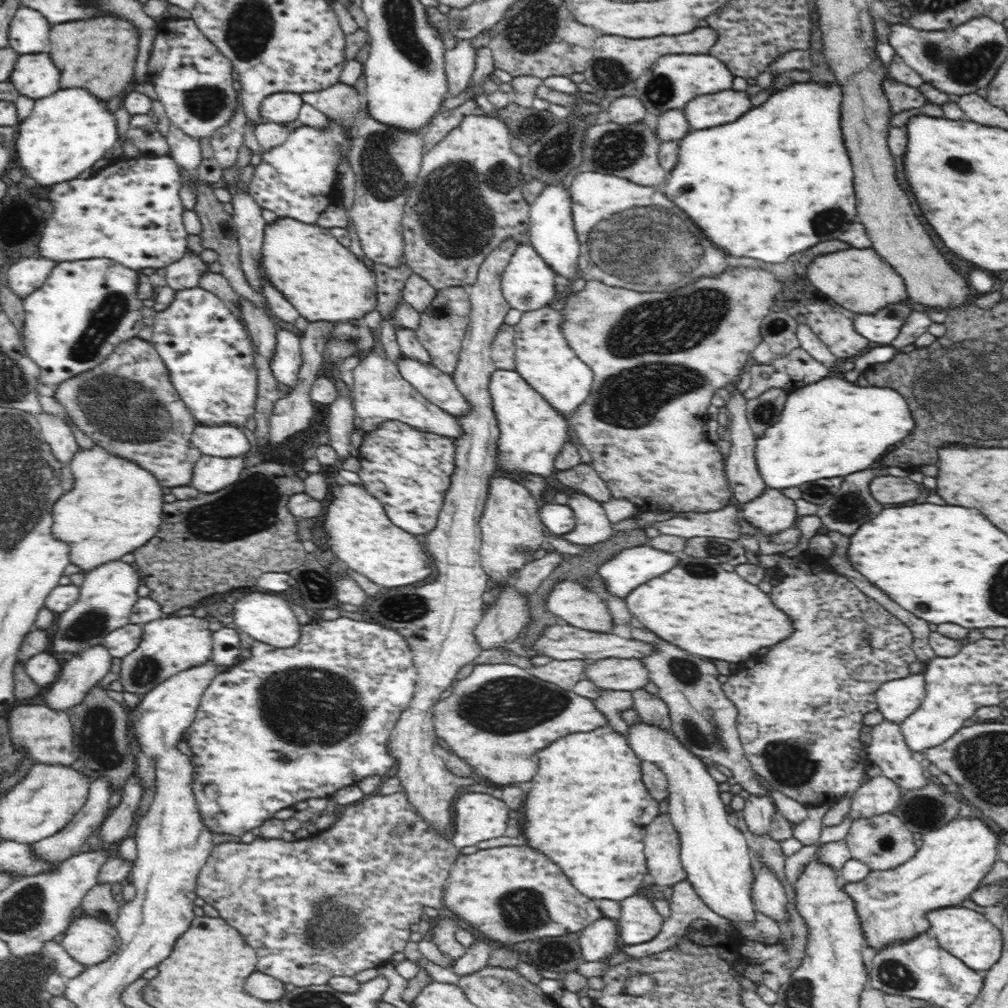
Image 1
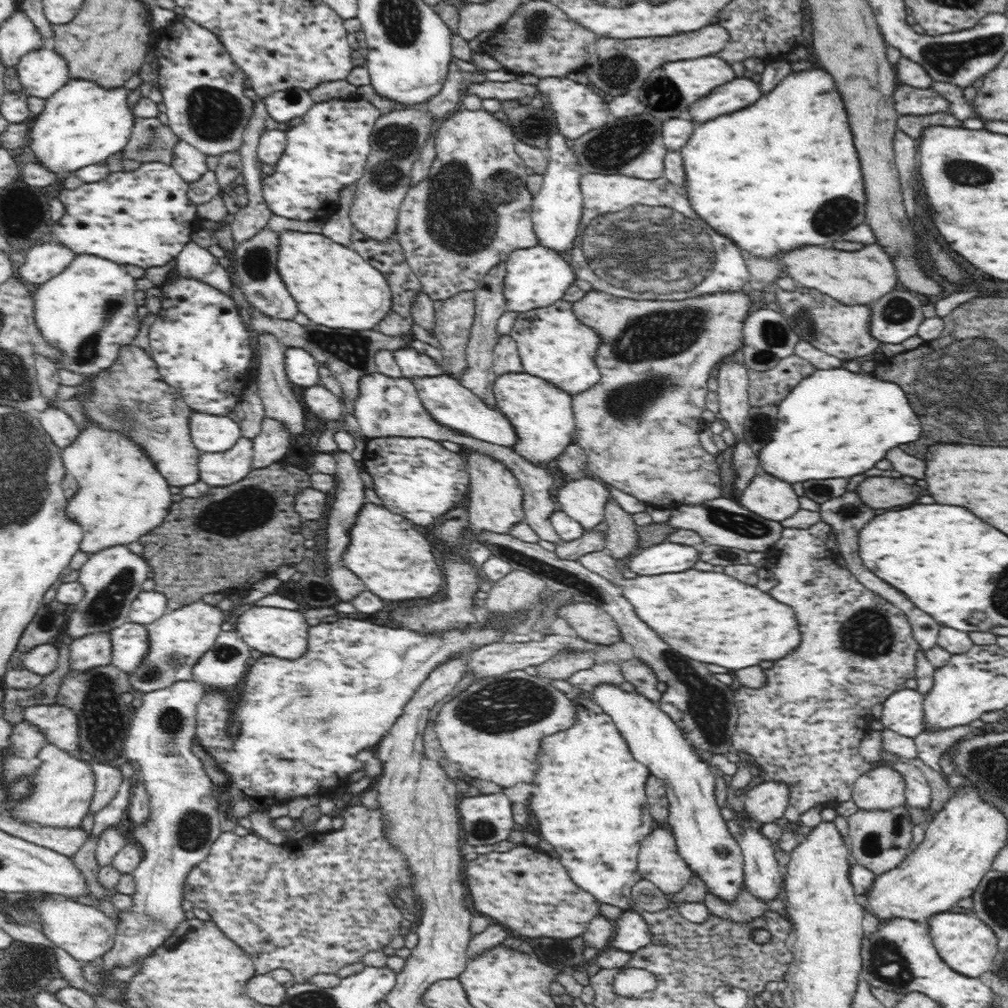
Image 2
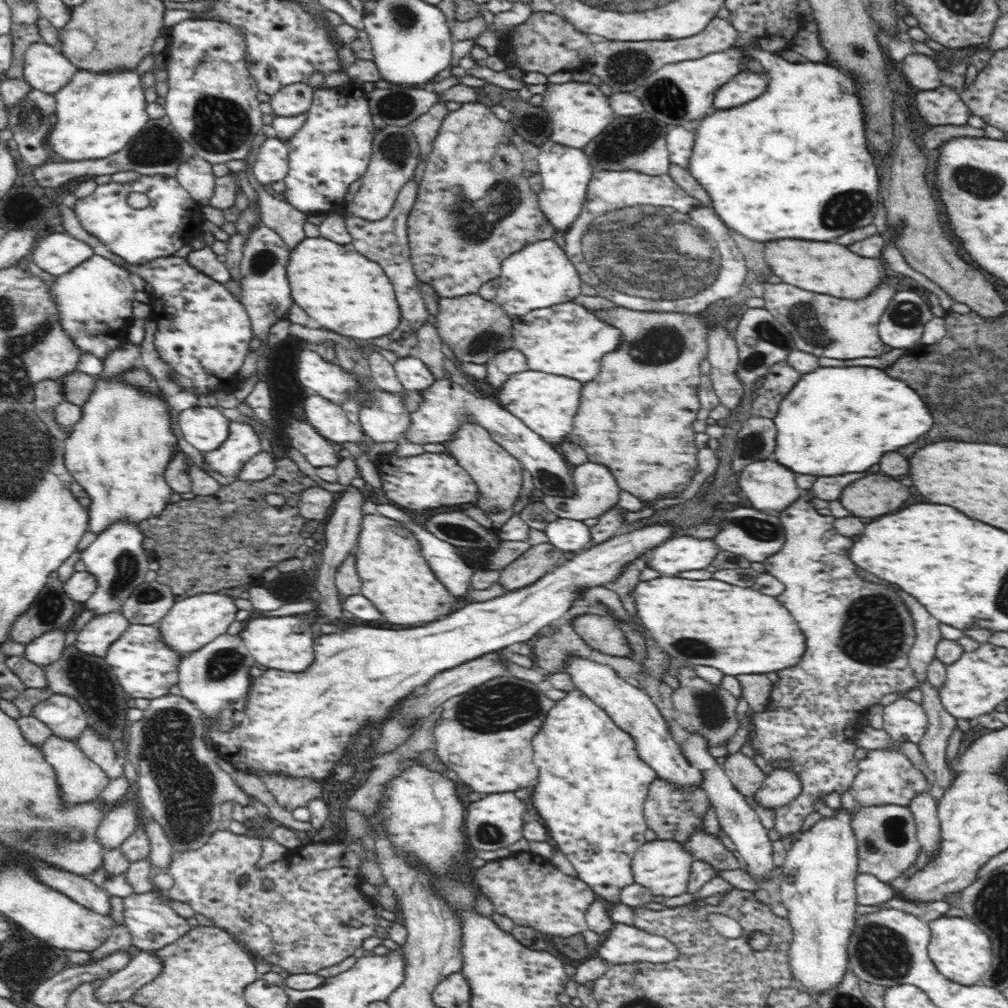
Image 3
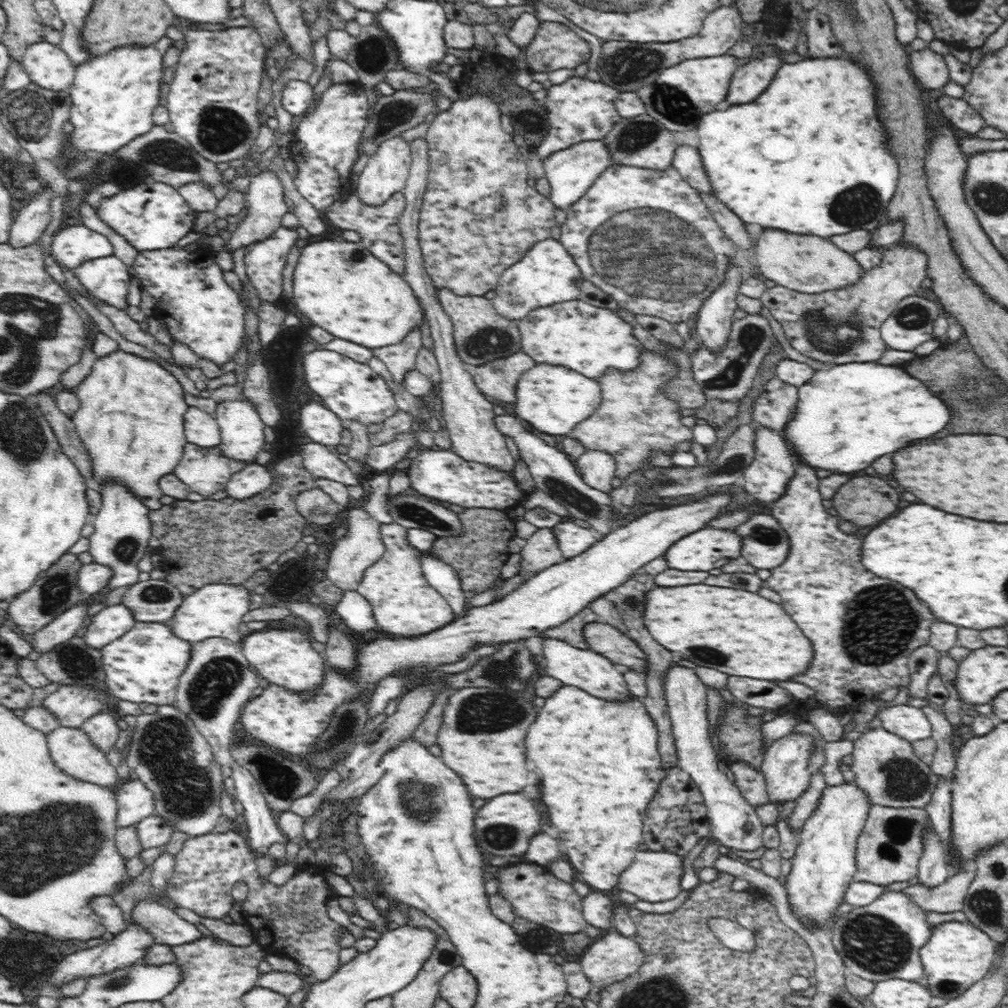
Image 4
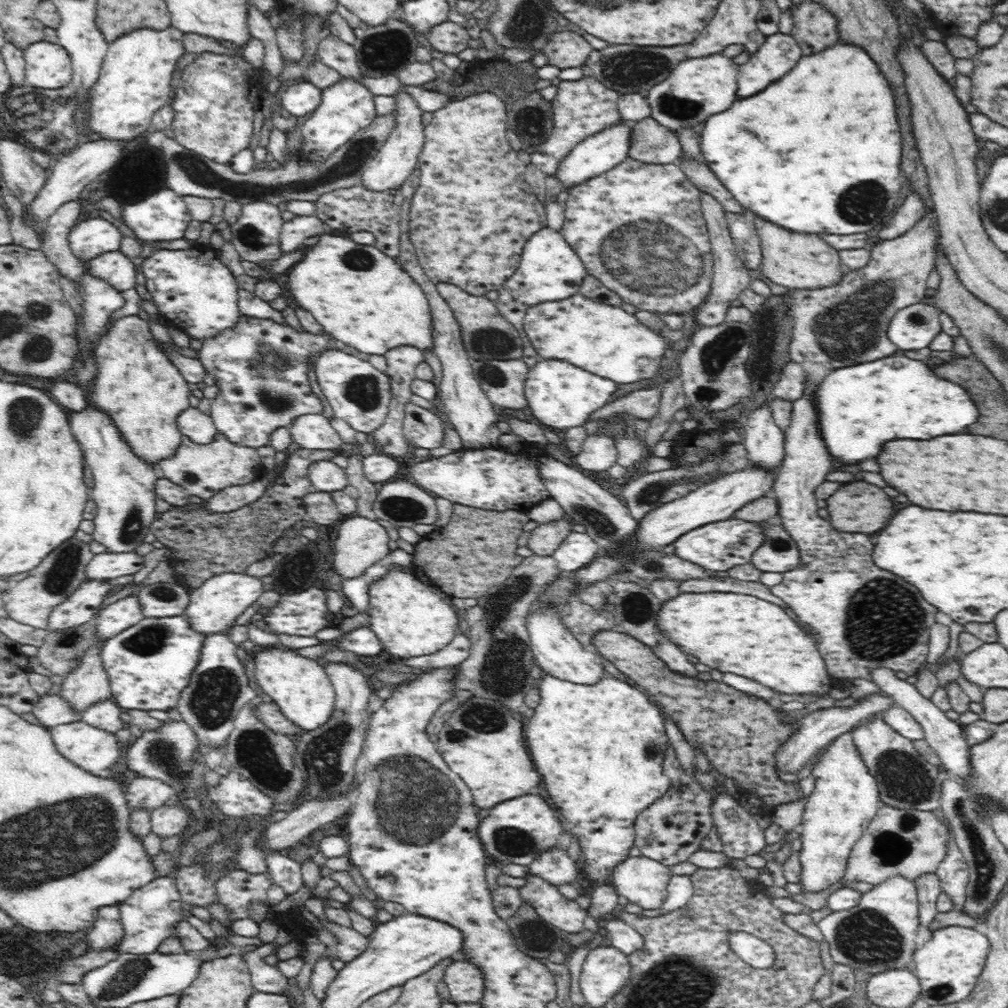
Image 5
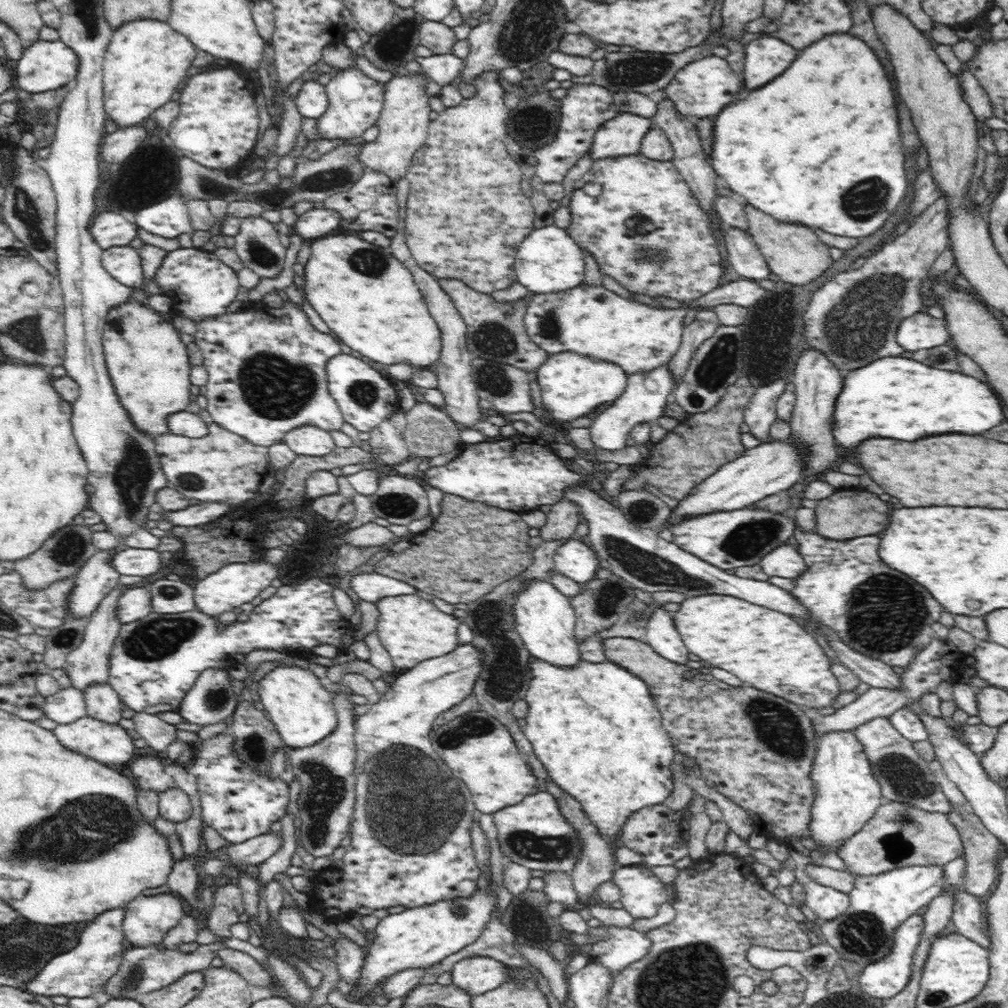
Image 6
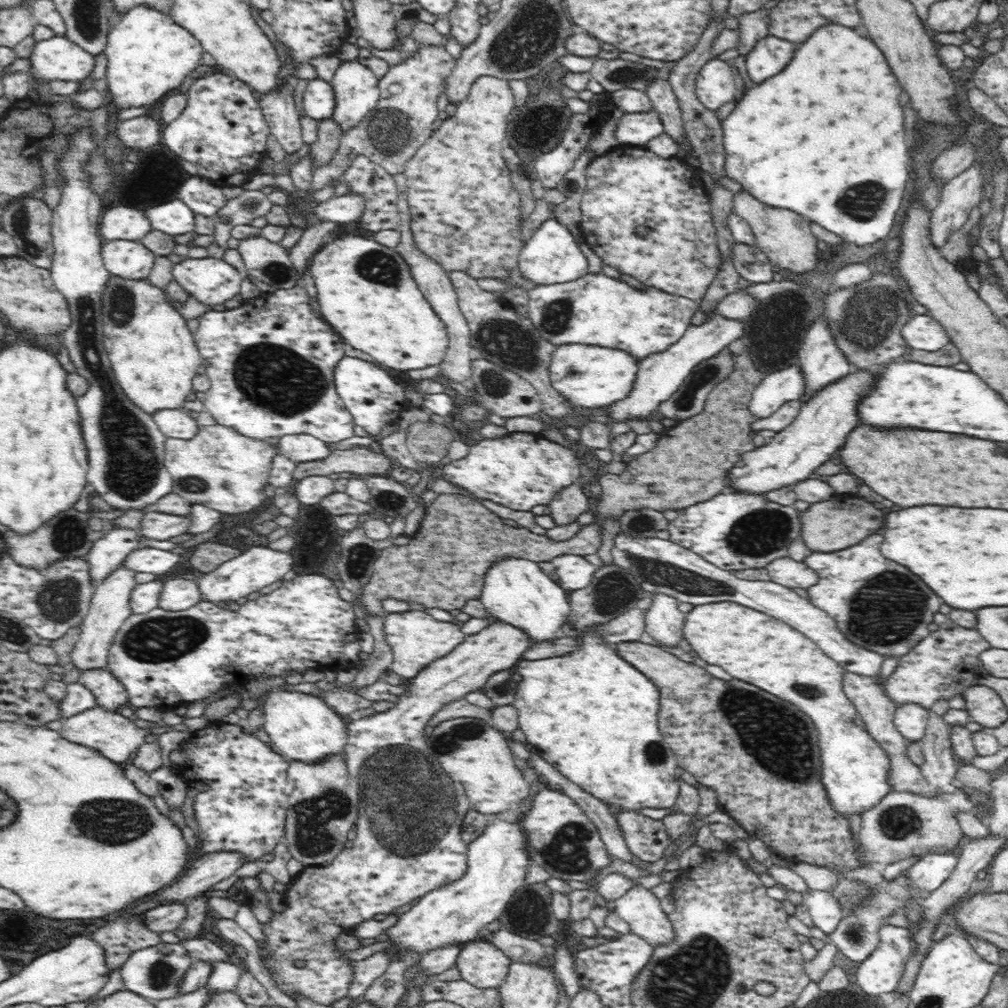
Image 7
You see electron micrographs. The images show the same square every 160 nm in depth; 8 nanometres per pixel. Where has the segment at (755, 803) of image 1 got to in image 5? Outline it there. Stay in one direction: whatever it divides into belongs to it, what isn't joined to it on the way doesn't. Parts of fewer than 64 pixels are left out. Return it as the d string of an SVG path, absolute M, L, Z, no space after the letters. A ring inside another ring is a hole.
M874 693L868 695L858 701L852 701L848 707L830 707L827 709L818 709L810 714L806 714L798 724L797 729L789 736L785 743L782 743L775 752L775 770L779 774L779 778L783 782L796 782L802 780L802 776L798 774L800 768L804 768L804 764L817 753L821 753L825 749L824 746L829 744L838 736L850 734L854 728L860 724L866 723L868 716L876 713L887 711L890 707L894 707L892 697L884 694Z

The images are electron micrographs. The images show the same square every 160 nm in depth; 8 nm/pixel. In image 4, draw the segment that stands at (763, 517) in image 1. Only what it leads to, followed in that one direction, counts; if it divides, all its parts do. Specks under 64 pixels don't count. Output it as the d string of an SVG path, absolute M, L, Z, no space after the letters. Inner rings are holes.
M754 424L756 440L754 440L754 460L744 469L743 487L752 495L758 504L766 506L778 501L788 488L795 468L794 456L791 454L789 445L781 432Z

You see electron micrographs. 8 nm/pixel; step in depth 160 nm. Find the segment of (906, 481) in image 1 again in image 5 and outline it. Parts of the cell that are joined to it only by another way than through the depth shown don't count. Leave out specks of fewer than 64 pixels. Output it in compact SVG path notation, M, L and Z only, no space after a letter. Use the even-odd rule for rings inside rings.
M850 482L844 484L842 488L838 488L838 492L834 492L827 502L826 509L830 515L830 523L832 527L838 531L844 532L878 532L886 526L886 522L890 522L890 518L894 516L894 502L886 496L886 492L874 484L868 482Z

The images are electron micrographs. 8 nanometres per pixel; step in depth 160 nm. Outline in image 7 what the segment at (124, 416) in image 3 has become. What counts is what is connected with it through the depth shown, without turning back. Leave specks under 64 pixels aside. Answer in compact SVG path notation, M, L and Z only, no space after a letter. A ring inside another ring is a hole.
M110 276L106 290L102 292L103 341L111 370L126 397L135 406L152 415L165 409L182 409L186 398L192 393L193 379L202 366L202 356L194 342L186 320L178 313L178 305L166 295L162 288L142 280L126 280Z

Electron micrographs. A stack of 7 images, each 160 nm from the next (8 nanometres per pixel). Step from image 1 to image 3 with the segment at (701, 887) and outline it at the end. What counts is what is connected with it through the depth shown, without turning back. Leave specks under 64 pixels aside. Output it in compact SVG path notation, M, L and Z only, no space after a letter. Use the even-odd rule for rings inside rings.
M570 656L566 660L564 672L572 677L576 688L607 712L608 716L635 740L638 756L655 770L658 779L681 786L681 788L702 784L704 780L702 771L690 766L680 749L679 737L670 732L666 719L662 717L648 693L627 683L624 678L618 677L609 665L596 663L590 658ZM702 825L692 833L686 844L682 846L694 855L695 860L704 860L708 863L716 871L716 874L741 868L741 863L733 852L730 852L717 836L706 833Z

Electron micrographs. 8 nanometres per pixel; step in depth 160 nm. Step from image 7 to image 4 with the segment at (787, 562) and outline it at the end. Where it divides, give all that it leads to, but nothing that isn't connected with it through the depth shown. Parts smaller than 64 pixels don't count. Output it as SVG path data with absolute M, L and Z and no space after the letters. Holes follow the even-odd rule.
M754 513L735 529L741 536L741 556L757 569L776 569L789 555L789 538L770 514Z

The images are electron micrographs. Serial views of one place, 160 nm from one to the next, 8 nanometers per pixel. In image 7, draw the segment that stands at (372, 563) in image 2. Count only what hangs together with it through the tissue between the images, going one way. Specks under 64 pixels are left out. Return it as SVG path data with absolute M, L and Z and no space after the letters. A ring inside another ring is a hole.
M426 610L386 612L382 619L386 643L393 652L391 672L407 679L413 679L421 668L452 652L466 638L456 621L450 623L436 620Z

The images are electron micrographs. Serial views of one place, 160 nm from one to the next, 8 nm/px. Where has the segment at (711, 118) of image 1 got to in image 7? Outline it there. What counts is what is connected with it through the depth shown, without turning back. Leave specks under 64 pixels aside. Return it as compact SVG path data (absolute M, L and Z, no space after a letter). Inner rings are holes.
M768 35L759 40L746 55L746 70L752 82L761 83L763 80L778 74L792 60L798 45Z

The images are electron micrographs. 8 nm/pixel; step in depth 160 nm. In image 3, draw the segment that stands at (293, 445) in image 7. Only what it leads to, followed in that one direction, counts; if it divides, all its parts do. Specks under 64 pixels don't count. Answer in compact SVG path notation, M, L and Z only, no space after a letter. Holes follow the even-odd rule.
M318 394L308 395L304 402L304 412L306 422L327 441L358 445L366 440L361 428L347 418L347 414L339 404L333 404Z

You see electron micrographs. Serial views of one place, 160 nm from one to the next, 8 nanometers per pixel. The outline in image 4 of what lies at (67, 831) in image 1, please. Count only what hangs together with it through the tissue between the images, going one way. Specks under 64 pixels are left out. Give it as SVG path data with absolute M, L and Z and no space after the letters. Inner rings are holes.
M100 711L84 721L81 729L89 736L91 743L102 752L110 752L120 729L112 712Z

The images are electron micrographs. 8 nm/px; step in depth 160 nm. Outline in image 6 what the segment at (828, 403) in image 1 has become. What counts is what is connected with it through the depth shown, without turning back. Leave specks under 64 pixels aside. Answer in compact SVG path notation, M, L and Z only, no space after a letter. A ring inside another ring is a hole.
M890 356L874 360L871 364L844 373L844 386L838 394L833 412L833 436L836 444L844 448L856 448L868 438L894 438L894 440L918 440L938 434L980 434L998 426L1006 419L1002 405L994 390L984 382L961 372L937 370L912 358Z

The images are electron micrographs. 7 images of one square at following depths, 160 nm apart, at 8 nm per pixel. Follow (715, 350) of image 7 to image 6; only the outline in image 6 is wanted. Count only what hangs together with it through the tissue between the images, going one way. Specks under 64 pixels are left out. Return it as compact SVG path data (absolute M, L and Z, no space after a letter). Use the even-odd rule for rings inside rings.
M668 365L656 368L648 373L628 375L625 392L608 406L590 426L590 439L595 448L600 450L620 450L626 446L631 430L640 423L657 422L662 417L662 410L666 406L668 396L680 384L680 380L674 379L668 370Z

